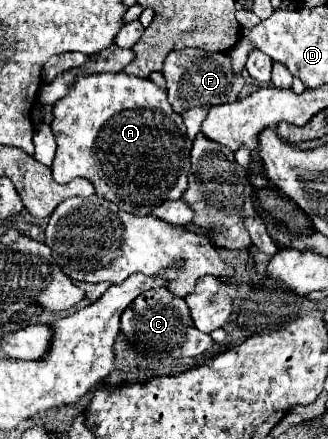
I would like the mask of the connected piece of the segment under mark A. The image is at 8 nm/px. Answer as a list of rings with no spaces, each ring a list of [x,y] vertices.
[[[96,73],[96,75],[82,75],[80,79],[76,79],[68,91],[68,95],[60,101],[56,101],[54,109],[52,109],[52,133],[54,133],[54,139],[56,139],[56,157],[54,157],[54,163],[52,163],[52,177],[56,183],[68,183],[76,177],[84,177],[88,179],[94,189],[96,189],[96,195],[116,203],[122,211],[126,213],[132,213],[132,215],[150,215],[150,211],[154,207],[158,207],[160,203],[168,201],[168,199],[182,199],[186,187],[188,187],[188,159],[190,159],[190,149],[192,149],[192,141],[186,137],[186,127],[180,119],[178,113],[172,111],[170,103],[168,103],[168,95],[164,89],[156,87],[150,79],[142,79],[142,77],[136,77],[136,75],[128,75],[128,73]]]

